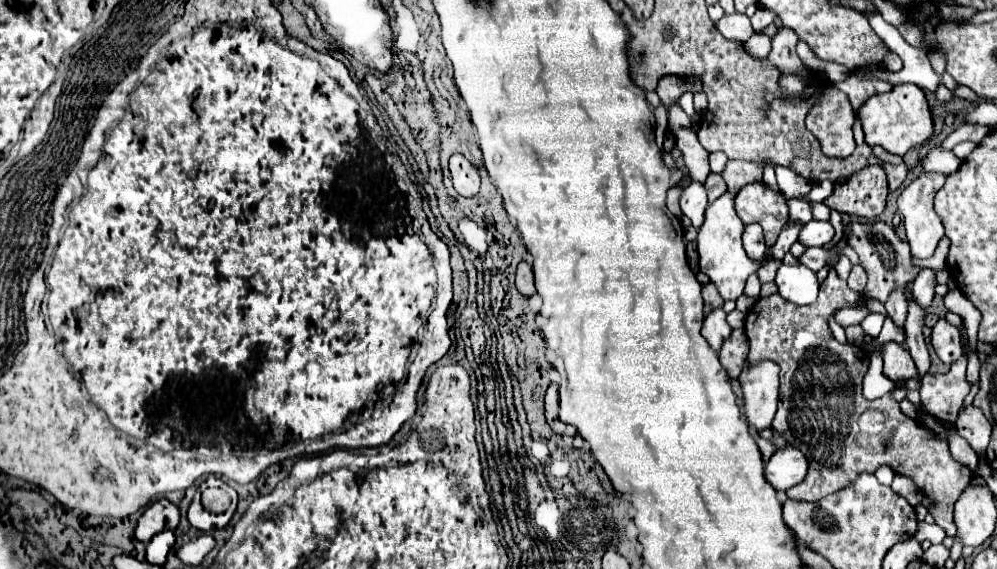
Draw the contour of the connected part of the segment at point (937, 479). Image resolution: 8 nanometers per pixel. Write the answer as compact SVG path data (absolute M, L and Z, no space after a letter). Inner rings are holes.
M830 270L814 304L796 306L774 294L758 298L746 316L744 330L750 342L748 360L774 360L780 366L780 410L774 416L772 428L790 446L802 450L810 462L806 480L786 490L786 494L794 500L816 502L846 488L854 482L858 472L874 472L878 466L888 464L894 472L916 482L916 486L932 500L928 512L936 524L954 538L954 502L972 480L972 472L968 468L964 472L964 466L952 458L948 444L938 440L930 428L904 416L892 394L874 402L862 396L862 378L868 370L870 354L860 346L840 344L826 322L836 310L850 306L862 306L860 294L852 292L848 284L836 276L836 270ZM866 408L884 412L886 428L882 434L872 436L858 428L858 416Z

